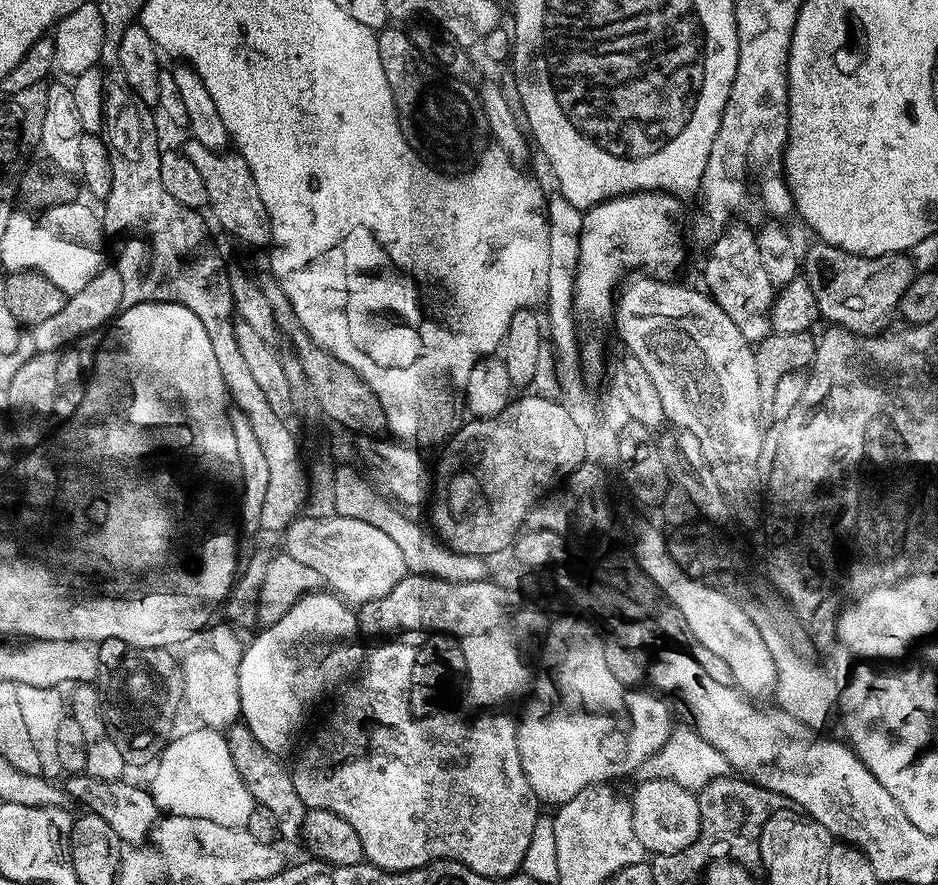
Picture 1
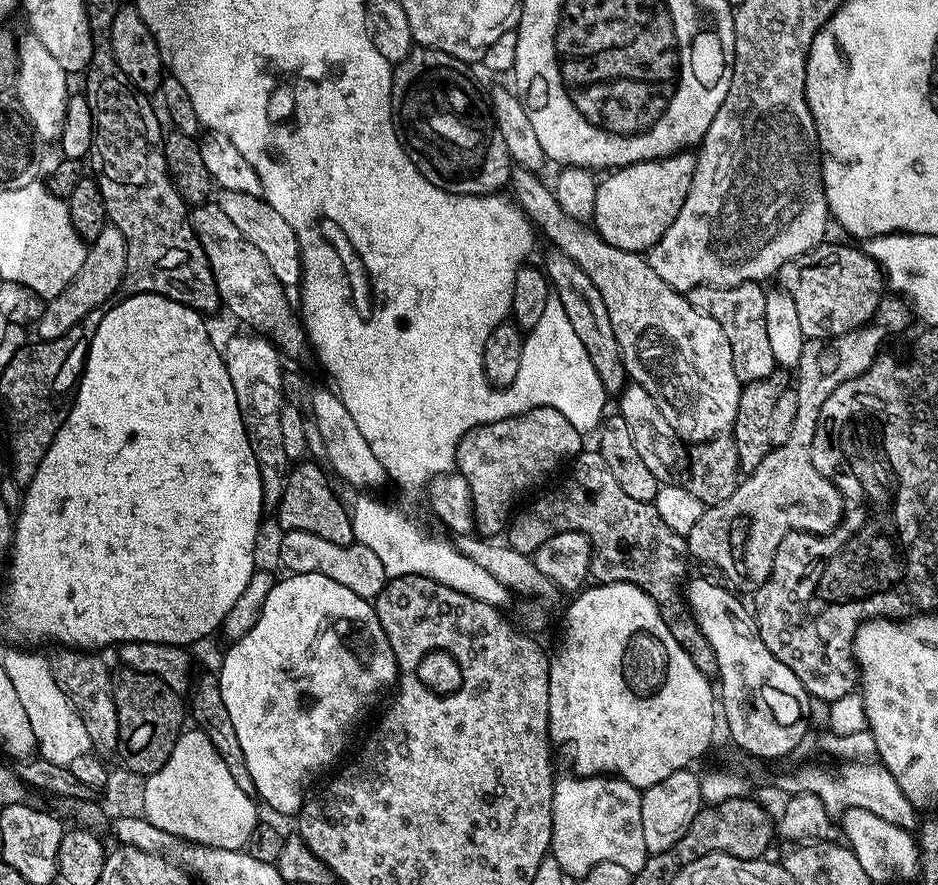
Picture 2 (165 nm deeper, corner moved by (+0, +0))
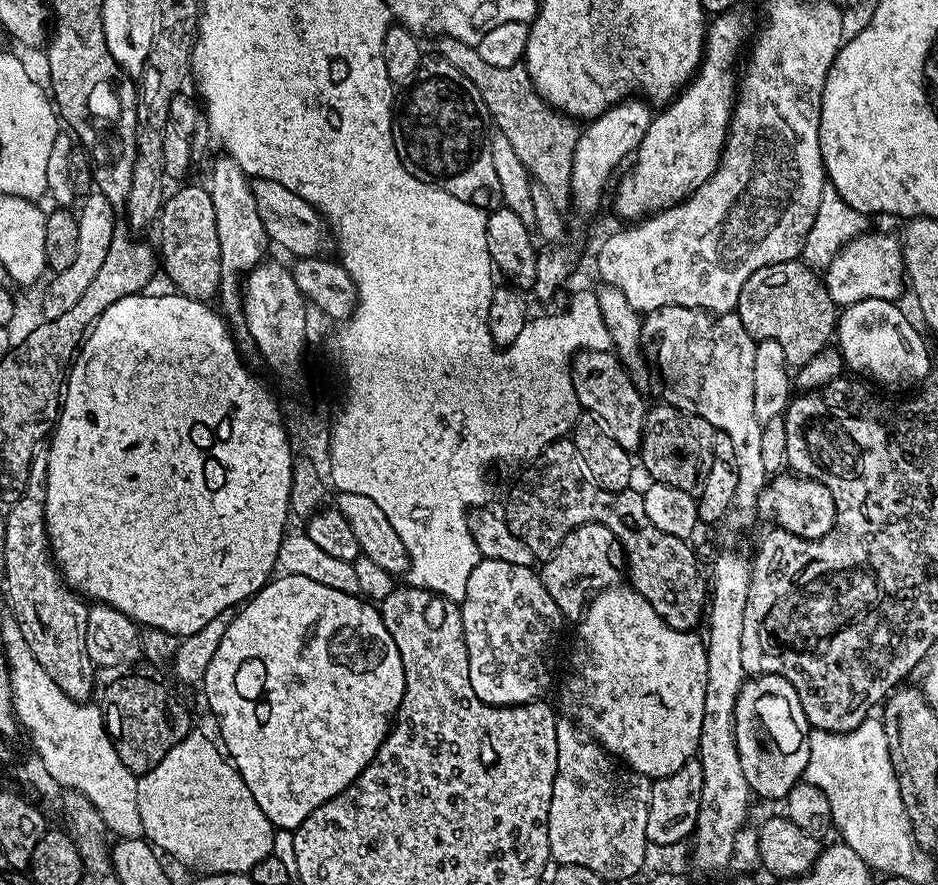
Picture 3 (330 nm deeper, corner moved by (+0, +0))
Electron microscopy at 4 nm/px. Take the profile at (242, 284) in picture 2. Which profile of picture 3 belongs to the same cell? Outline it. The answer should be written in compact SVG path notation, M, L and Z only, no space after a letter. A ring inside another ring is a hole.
M185 183L181 192L165 199L158 217L160 244L158 256L162 261L162 272L172 279L172 284L181 296L192 300L211 301L220 291L220 243L218 226L214 216L214 202L207 187Z

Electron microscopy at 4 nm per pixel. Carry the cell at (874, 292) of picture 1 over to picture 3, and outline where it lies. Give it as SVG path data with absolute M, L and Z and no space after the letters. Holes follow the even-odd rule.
M800 258L754 270L754 274L746 278L746 286L742 286L735 313L753 340L776 340L793 369L801 368L814 354L829 347L838 323L838 306L823 279L817 269Z

